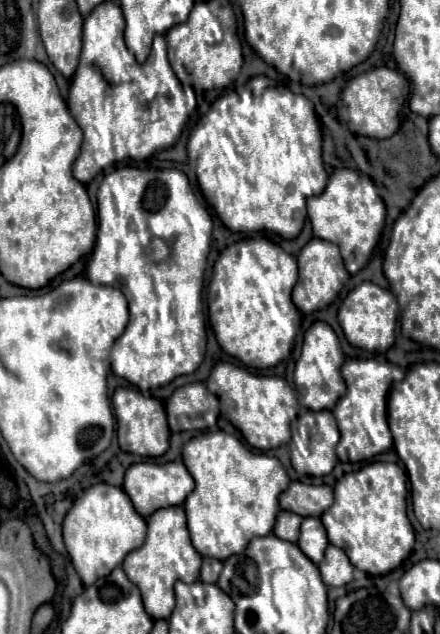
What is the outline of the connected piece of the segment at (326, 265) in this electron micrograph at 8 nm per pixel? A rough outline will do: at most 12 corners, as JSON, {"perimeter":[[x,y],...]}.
{"perimeter":[[310,239],[298,255],[292,301],[328,307],[350,279],[338,245]]}

